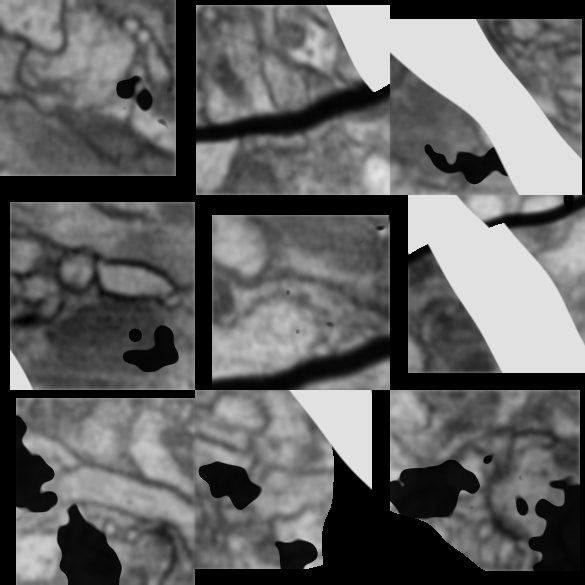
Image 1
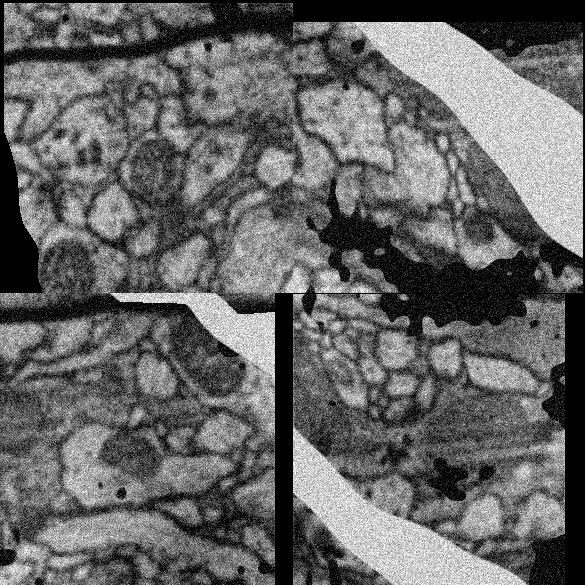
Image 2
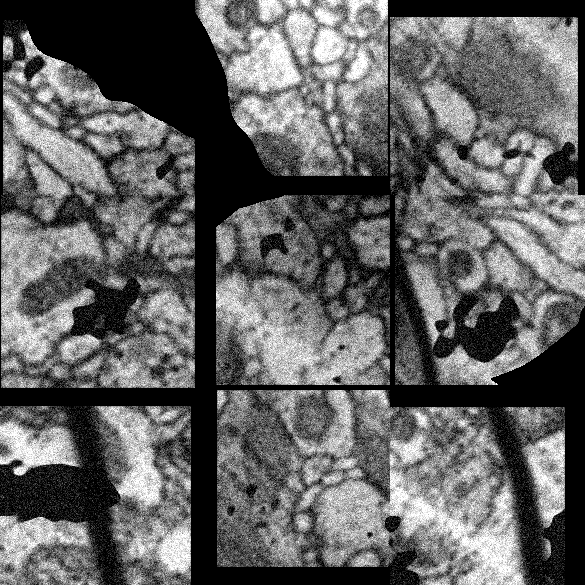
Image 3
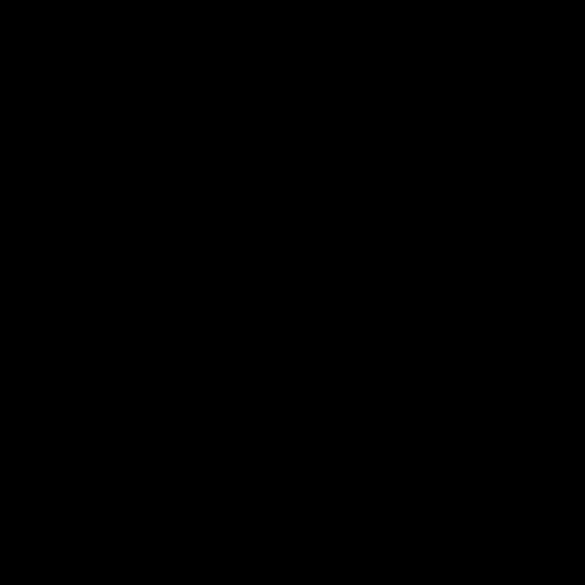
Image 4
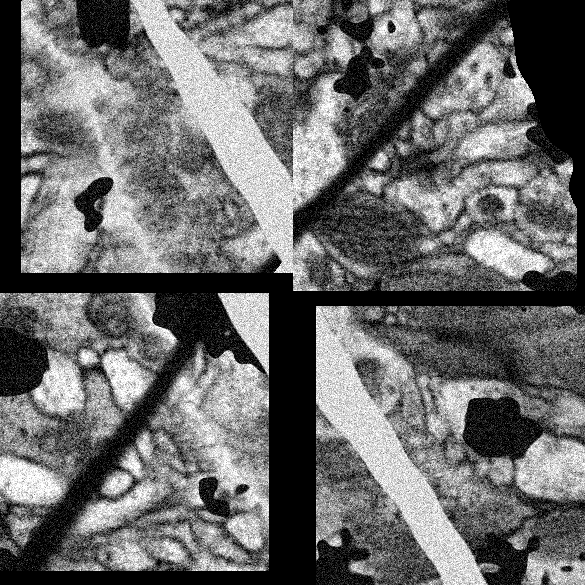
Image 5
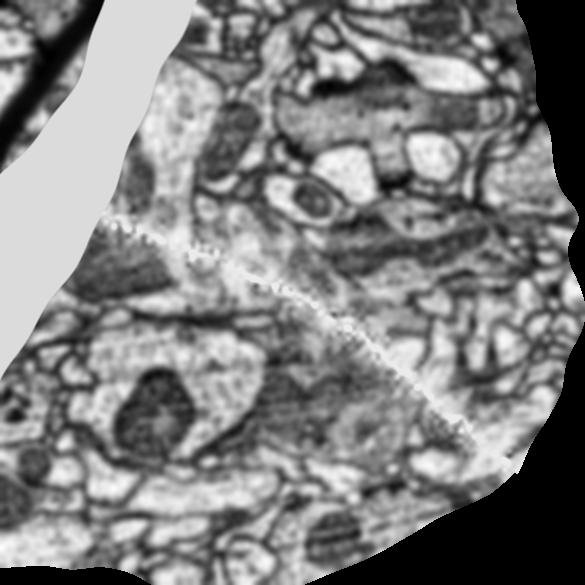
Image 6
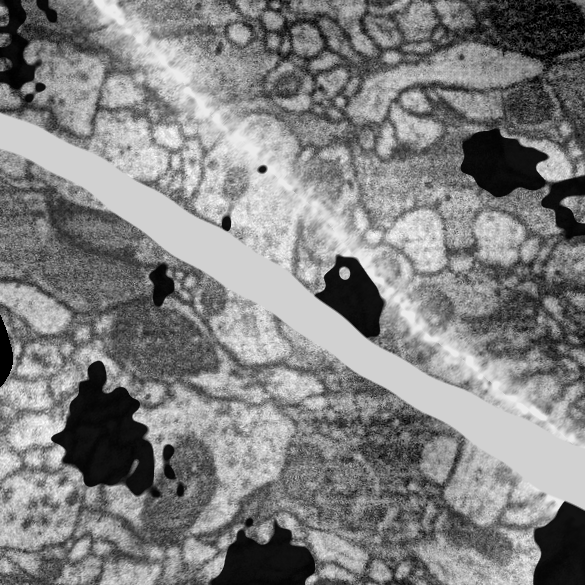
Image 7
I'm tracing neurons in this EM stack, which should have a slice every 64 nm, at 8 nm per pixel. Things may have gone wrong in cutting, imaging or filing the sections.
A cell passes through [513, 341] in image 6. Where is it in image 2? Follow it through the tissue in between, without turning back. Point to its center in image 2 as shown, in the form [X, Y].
[222, 432]

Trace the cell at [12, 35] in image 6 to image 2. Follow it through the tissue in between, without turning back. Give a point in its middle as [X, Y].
[395, 106]

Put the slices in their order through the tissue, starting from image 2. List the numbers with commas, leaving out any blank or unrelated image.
2, 1, 3, 5, 7, 6

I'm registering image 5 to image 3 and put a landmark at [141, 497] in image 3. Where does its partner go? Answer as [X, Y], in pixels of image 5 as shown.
[137, 112]

